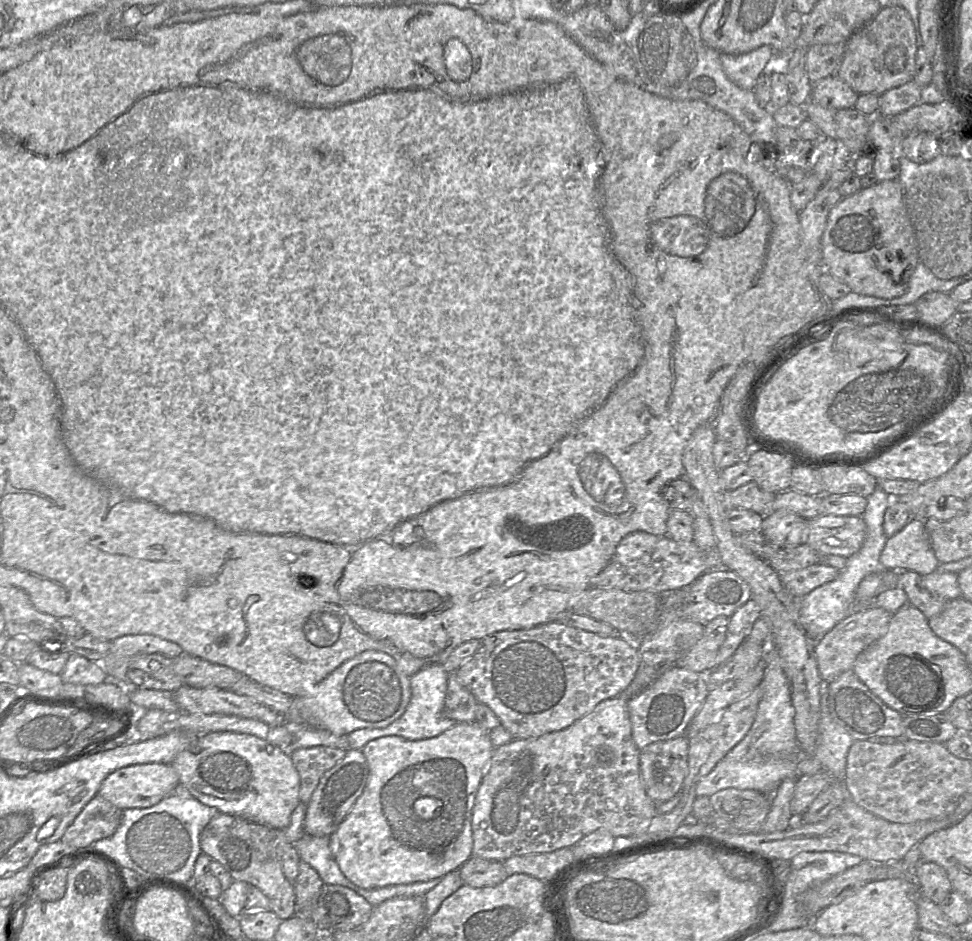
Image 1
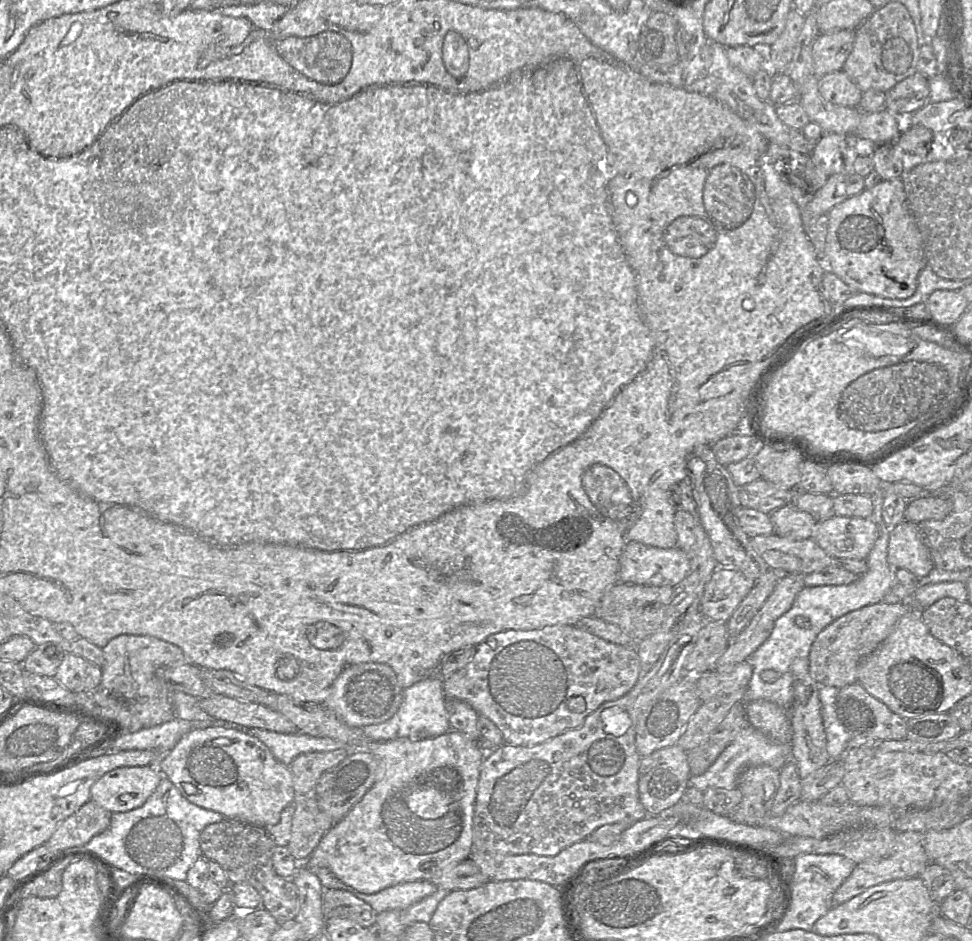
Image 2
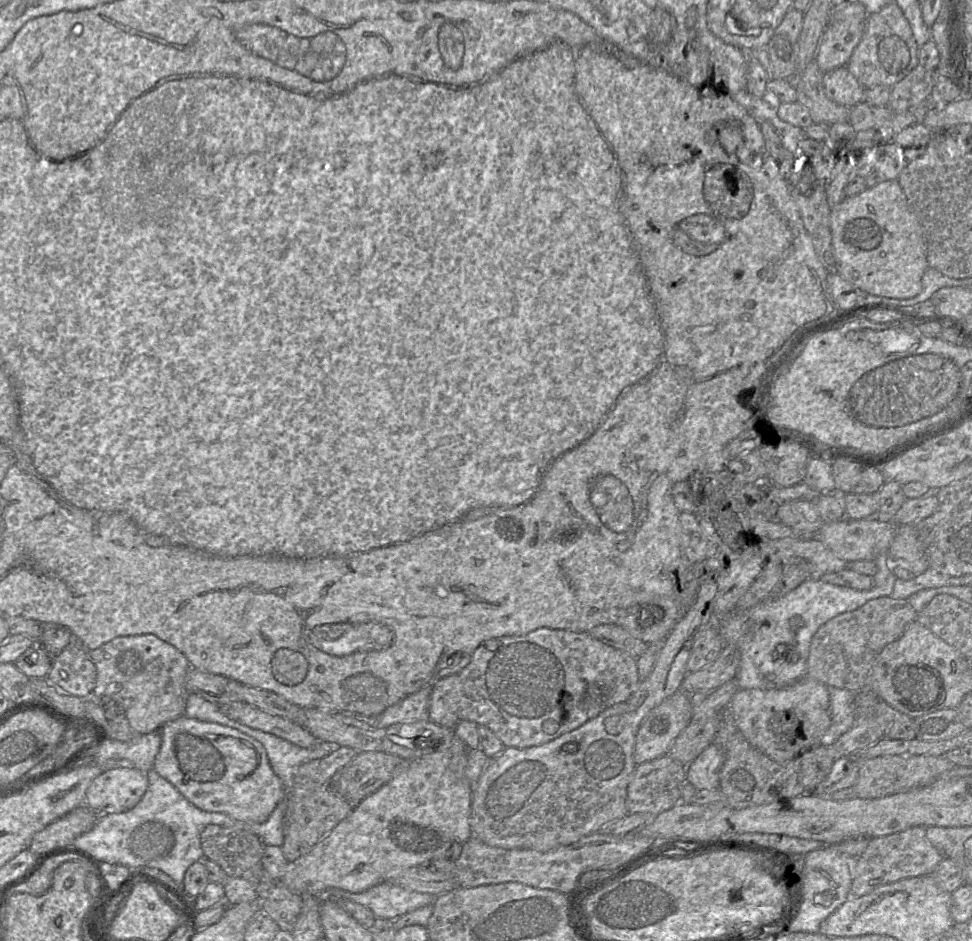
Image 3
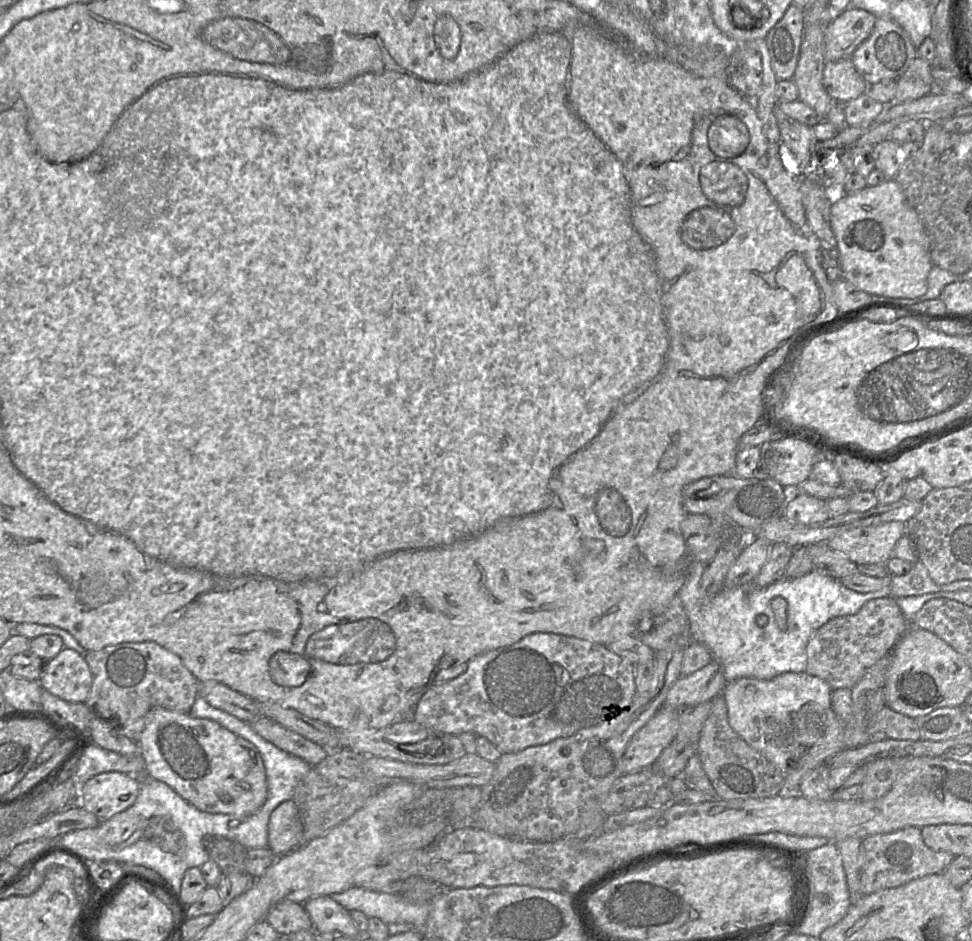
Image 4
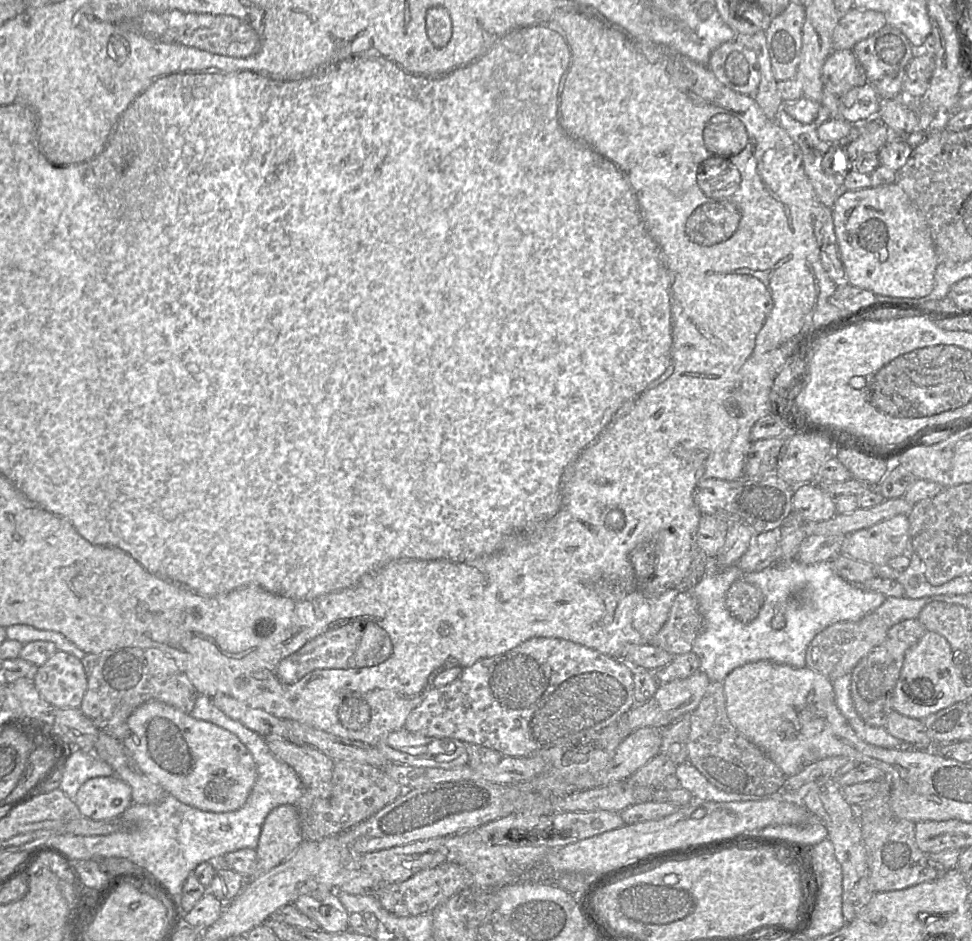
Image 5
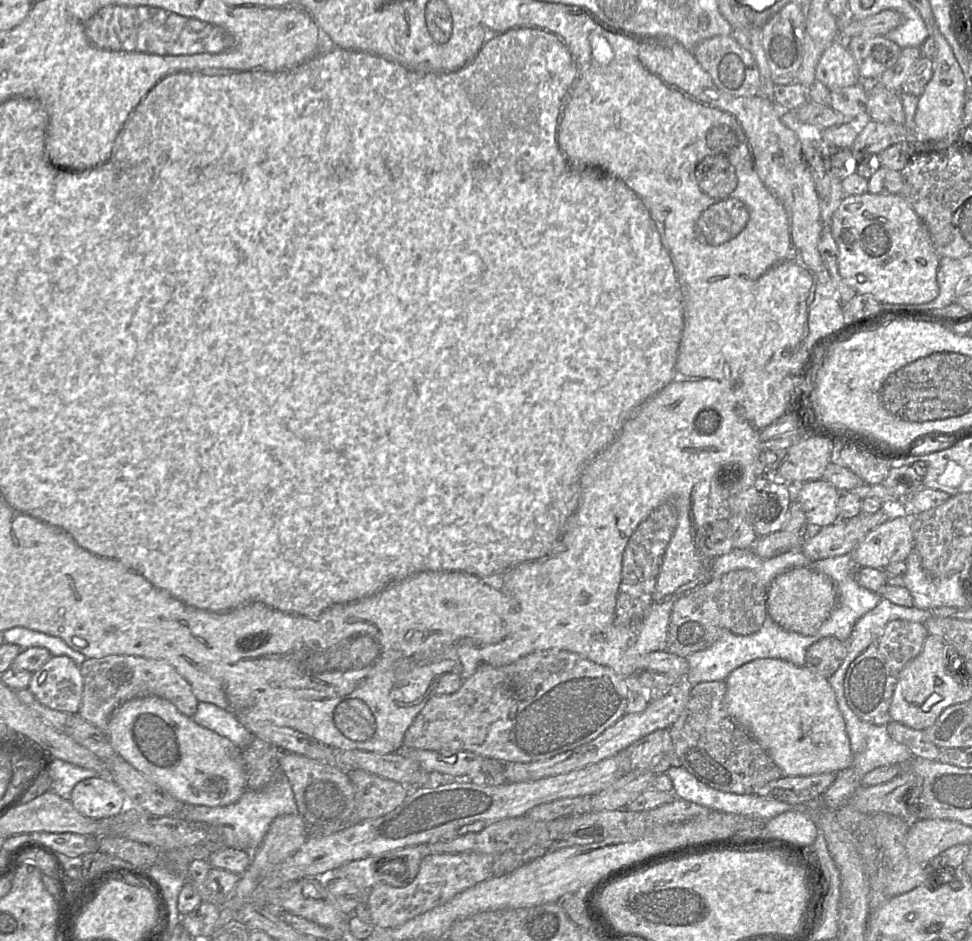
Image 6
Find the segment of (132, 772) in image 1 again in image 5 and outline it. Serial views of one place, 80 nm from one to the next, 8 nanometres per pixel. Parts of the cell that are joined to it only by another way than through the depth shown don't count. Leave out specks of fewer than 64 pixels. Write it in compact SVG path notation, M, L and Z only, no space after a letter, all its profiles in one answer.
M115 775L95 777L81 785L74 802L84 817L97 821L115 819L132 804L132 790Z

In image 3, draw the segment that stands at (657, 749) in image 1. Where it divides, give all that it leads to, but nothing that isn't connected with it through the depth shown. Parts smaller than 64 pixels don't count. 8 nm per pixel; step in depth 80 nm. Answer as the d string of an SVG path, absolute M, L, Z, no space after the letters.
M668 754L636 766L627 786L626 807L629 814L657 815L681 802L681 785L686 780L686 767Z

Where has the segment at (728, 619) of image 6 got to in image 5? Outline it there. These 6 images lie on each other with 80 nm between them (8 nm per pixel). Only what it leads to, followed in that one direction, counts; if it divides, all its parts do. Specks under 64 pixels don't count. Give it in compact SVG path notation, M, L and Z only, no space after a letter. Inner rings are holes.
M738 579L730 585L725 603L733 617L747 624L758 616L763 594L759 586ZM691 590L678 594L667 621L649 644L661 647L672 655L692 650L695 639L704 630L704 619Z

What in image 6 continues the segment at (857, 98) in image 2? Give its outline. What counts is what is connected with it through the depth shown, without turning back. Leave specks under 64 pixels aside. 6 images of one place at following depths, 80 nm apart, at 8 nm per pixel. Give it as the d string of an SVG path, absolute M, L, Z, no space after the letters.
M841 38L834 40L821 55L815 69L815 78L830 91L863 81L853 55Z

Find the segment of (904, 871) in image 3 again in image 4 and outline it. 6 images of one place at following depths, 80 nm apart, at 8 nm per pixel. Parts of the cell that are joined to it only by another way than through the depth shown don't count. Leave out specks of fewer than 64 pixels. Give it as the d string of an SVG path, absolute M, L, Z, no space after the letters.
M909 826L891 833L876 834L862 840L863 865L860 872L861 893L869 895L880 890L895 888L914 879L932 874L943 873L955 856L949 852L933 851L928 848L921 836L921 828Z

